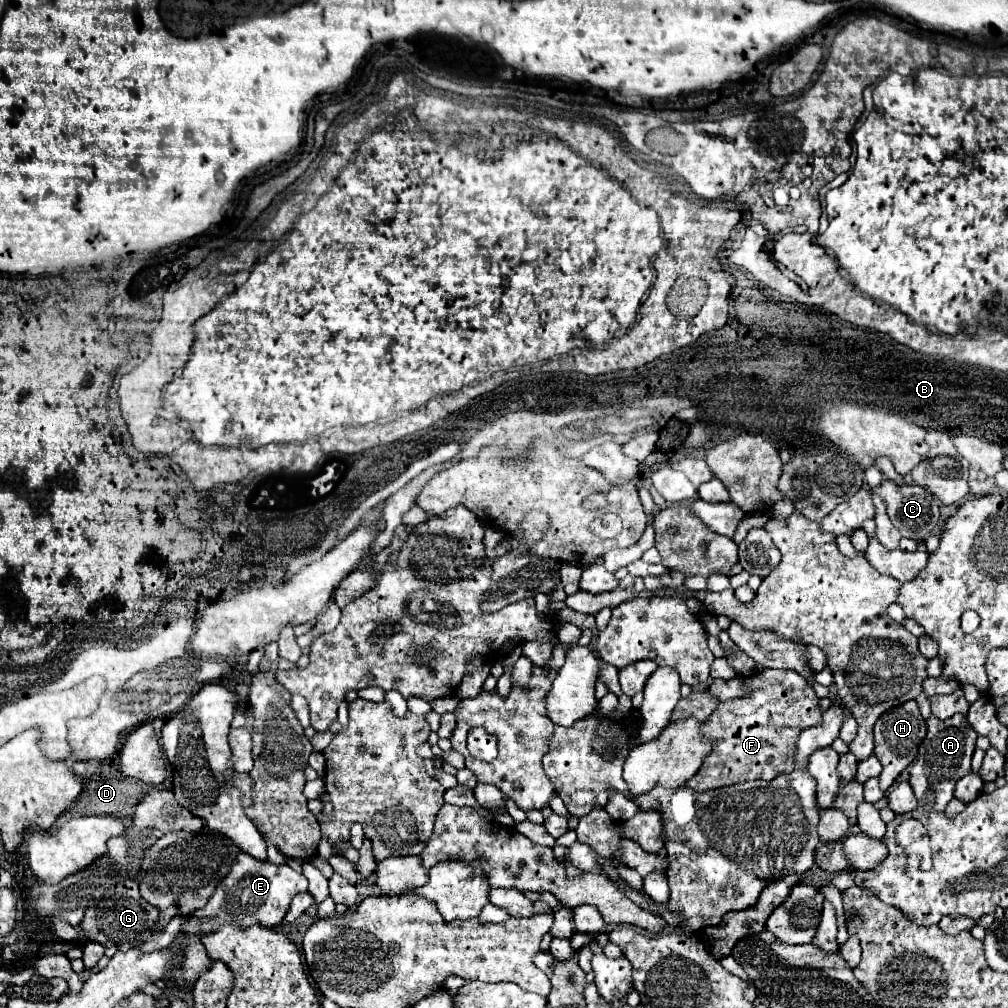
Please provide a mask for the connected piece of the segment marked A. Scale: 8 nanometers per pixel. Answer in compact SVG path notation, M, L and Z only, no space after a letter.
M956 714L948 720L940 720L936 716L930 716L926 720L928 734L922 740L918 748L918 756L910 770L910 786L918 798L918 804L924 810L938 810L942 812L946 804L954 798L954 786L958 778L970 772L970 760L976 748L976 730L968 724L966 716Z

